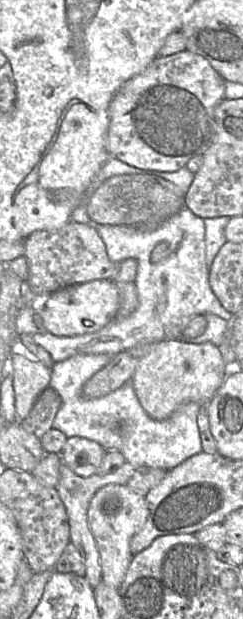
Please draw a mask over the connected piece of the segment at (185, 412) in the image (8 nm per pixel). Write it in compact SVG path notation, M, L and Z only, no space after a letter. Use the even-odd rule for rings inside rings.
M78 354L52 365L49 387L61 398L61 406L52 428L61 431L67 438L78 436L95 441L106 452L120 451L125 460L135 466L171 470L203 451L197 417L205 405L187 402L167 419L157 421L145 412L130 381L107 395L84 399L83 385L110 360L111 356L108 354Z

